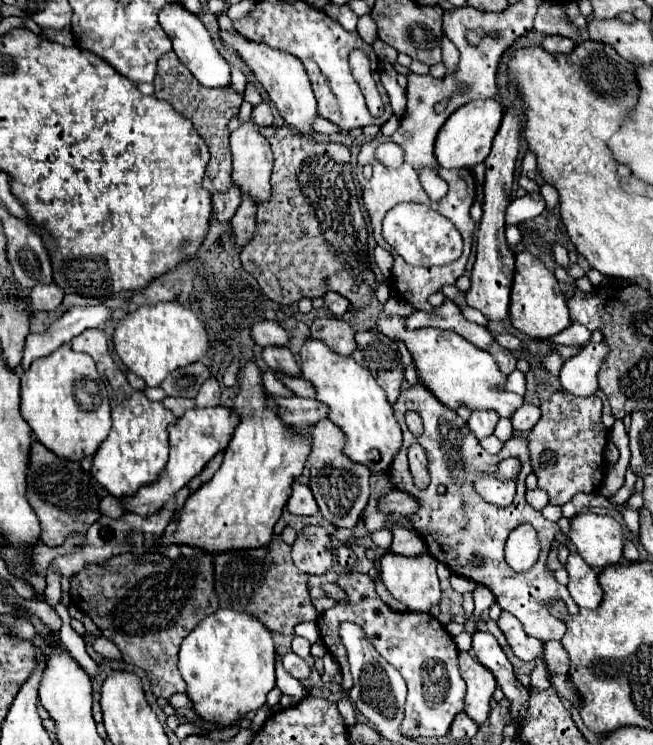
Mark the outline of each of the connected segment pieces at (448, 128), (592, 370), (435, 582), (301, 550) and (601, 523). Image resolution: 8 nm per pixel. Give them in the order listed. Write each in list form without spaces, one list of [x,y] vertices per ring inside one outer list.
[[[476,100],[458,108],[446,124],[442,124],[436,140],[436,160],[442,168],[474,168],[490,154],[492,140],[502,122],[502,106],[496,100]]]
[[[590,344],[580,354],[564,362],[560,370],[560,384],[574,396],[592,396],[598,390],[596,372],[606,358],[606,344]]]
[[[386,552],[380,558],[380,578],[388,592],[408,606],[412,612],[430,612],[430,606],[440,602],[440,580],[436,574],[436,560],[430,554],[418,558],[406,558],[392,552]]]
[[[304,526],[298,532],[292,544],[292,560],[298,570],[322,576],[332,566],[332,558],[330,536],[322,526]]]
[[[594,512],[576,514],[570,520],[568,540],[592,568],[606,568],[622,560],[624,534],[620,522],[616,522],[612,516]]]

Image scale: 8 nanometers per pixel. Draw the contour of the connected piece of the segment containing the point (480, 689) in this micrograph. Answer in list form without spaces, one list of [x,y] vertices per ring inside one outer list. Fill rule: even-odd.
[[[468,652],[458,654],[458,668],[468,686],[468,692],[464,698],[466,700],[464,712],[476,724],[484,724],[490,714],[490,698],[498,686],[494,680],[494,674],[486,666],[482,666],[474,656],[470,656]]]

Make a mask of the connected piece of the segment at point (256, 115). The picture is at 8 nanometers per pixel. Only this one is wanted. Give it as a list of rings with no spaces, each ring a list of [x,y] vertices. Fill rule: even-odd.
[[[260,102],[258,106],[252,108],[252,122],[258,126],[272,126],[274,124],[274,116],[272,116],[272,108],[266,102]]]

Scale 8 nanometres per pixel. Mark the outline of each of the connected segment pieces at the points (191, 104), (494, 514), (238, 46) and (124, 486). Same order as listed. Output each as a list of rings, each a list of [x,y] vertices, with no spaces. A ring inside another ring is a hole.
[[[166,52],[162,58],[158,58],[158,66],[156,66],[156,78],[154,78],[154,96],[158,100],[166,100],[174,106],[176,112],[180,112],[184,118],[192,120],[196,132],[204,138],[208,150],[210,150],[210,162],[206,166],[206,174],[204,174],[204,188],[214,194],[214,192],[226,192],[226,188],[230,188],[232,180],[230,180],[230,172],[232,172],[232,154],[230,154],[230,146],[228,146],[228,122],[230,118],[234,118],[240,110],[242,104],[242,94],[238,94],[232,84],[226,88],[206,88],[202,84],[198,84],[198,80],[194,80],[194,76],[184,68],[184,64],[178,60],[178,56],[174,52]]]
[[[414,384],[408,392],[400,394],[396,404],[392,406],[394,410],[394,416],[398,420],[398,424],[402,426],[402,432],[404,432],[404,444],[392,464],[392,470],[390,470],[390,480],[394,482],[394,486],[410,496],[414,496],[420,504],[418,512],[414,512],[410,516],[410,522],[414,526],[416,532],[422,534],[426,546],[428,546],[428,552],[440,560],[442,564],[446,564],[454,574],[458,576],[464,576],[464,578],[470,578],[474,580],[476,584],[482,584],[486,588],[492,590],[494,598],[496,598],[496,604],[514,614],[526,634],[546,642],[546,640],[562,640],[562,636],[566,634],[566,624],[558,618],[554,618],[548,608],[544,606],[544,602],[550,602],[550,600],[564,600],[566,606],[568,606],[568,612],[570,614],[578,614],[578,604],[574,604],[570,592],[566,586],[560,586],[552,572],[546,570],[546,558],[548,558],[548,552],[550,552],[550,546],[554,542],[554,534],[560,530],[556,522],[550,522],[546,520],[538,510],[534,510],[532,506],[528,506],[526,502],[526,476],[532,472],[532,464],[530,464],[530,452],[528,452],[528,444],[526,444],[526,438],[522,436],[514,436],[512,440],[508,440],[502,450],[492,456],[488,454],[478,438],[470,432],[468,424],[464,420],[460,420],[460,416],[446,408],[444,404],[440,404],[434,396],[430,396],[430,392],[422,386],[422,384]],[[412,410],[412,412],[418,412],[420,418],[424,420],[424,434],[420,438],[412,436],[410,430],[406,428],[404,424],[404,414]],[[418,442],[426,454],[428,454],[428,470],[430,470],[430,476],[432,476],[432,482],[426,490],[418,490],[414,484],[412,484],[412,478],[410,478],[410,468],[408,468],[408,458],[406,458],[406,450],[410,444]],[[508,456],[516,456],[520,458],[522,462],[522,470],[520,474],[516,476],[516,496],[514,496],[514,502],[506,508],[500,508],[500,506],[494,506],[490,502],[486,502],[476,490],[474,490],[474,482],[476,482],[476,476],[480,472],[496,472],[498,468],[498,462],[508,458]],[[438,484],[444,484],[446,486],[446,494],[444,496],[436,496],[436,488]],[[520,524],[530,524],[536,532],[538,532],[538,542],[540,542],[540,556],[538,556],[538,562],[528,570],[528,572],[514,572],[506,560],[504,560],[504,544],[506,544],[506,538],[508,534],[520,526]],[[472,554],[478,554],[484,558],[484,566],[472,566],[470,564],[470,558]]]
[[[220,30],[220,42],[226,46],[226,50],[236,52],[248,64],[248,68],[254,72],[256,80],[266,88],[270,100],[274,102],[274,106],[278,108],[278,112],[286,120],[286,124],[294,126],[302,134],[312,134],[312,120],[316,118],[316,98],[314,98],[312,86],[310,86],[310,80],[308,80],[308,74],[306,74],[302,62],[296,56],[290,56],[288,52],[282,52],[278,48],[270,48],[262,42],[246,40],[238,32],[232,34],[226,30]]]
[[[90,328],[72,338],[72,350],[84,352],[94,358],[98,372],[108,382],[108,398],[112,406],[112,430],[108,438],[98,448],[94,462],[92,462],[92,476],[114,496],[114,498],[128,498],[140,486],[152,484],[168,462],[168,424],[174,422],[174,414],[162,406],[162,402],[150,402],[144,392],[134,390],[124,372],[114,364],[108,354],[108,340],[102,330]]]

